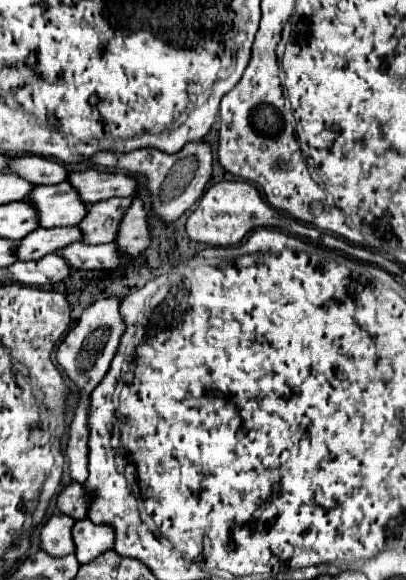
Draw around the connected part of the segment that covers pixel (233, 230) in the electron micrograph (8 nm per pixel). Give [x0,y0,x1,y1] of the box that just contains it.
[186,181,280,247]

